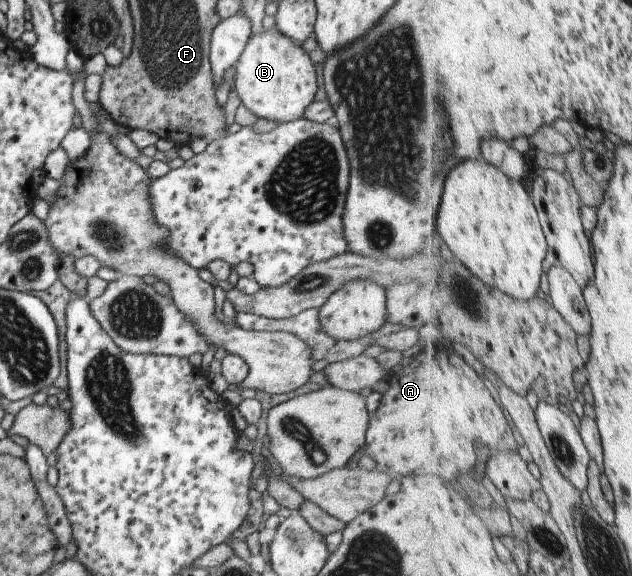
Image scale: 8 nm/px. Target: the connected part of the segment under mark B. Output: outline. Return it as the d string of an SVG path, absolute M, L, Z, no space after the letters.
M273 28L249 35L234 62L233 88L240 104L257 118L284 123L303 117L305 107L315 94L315 70L309 56L299 43Z

